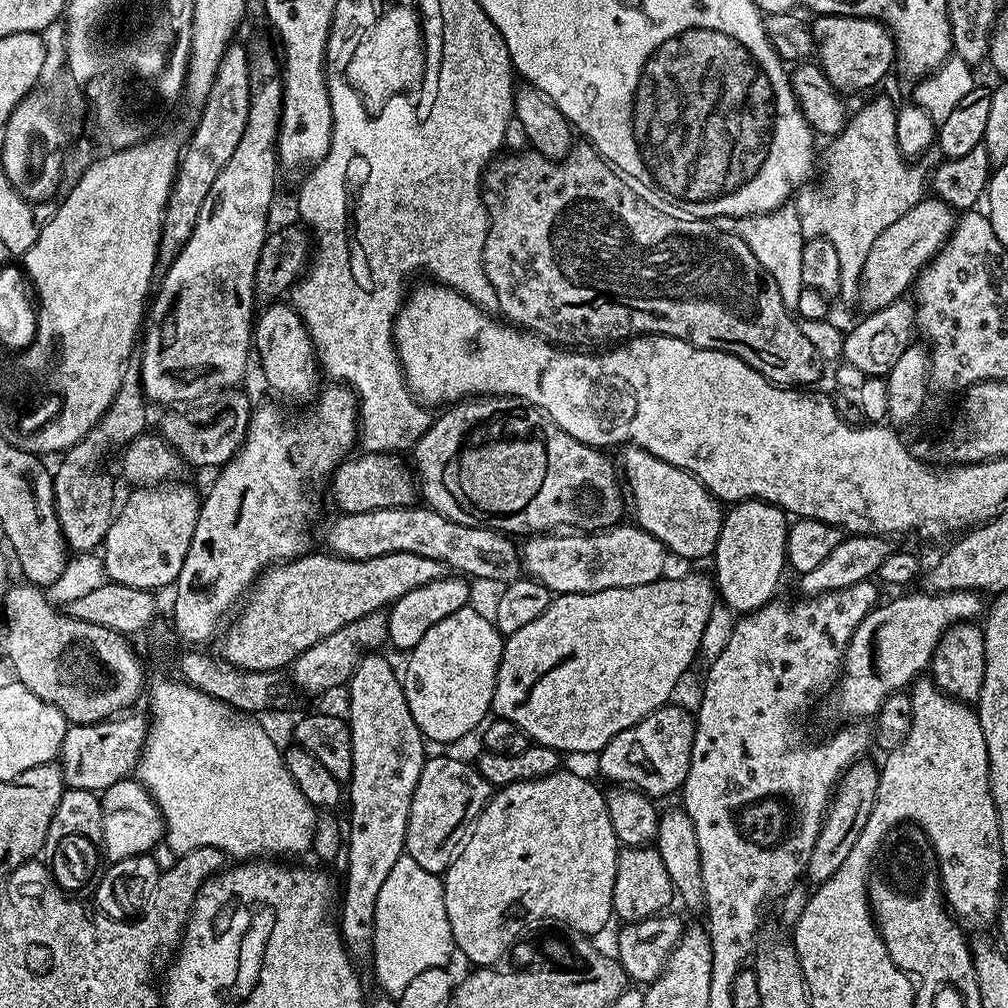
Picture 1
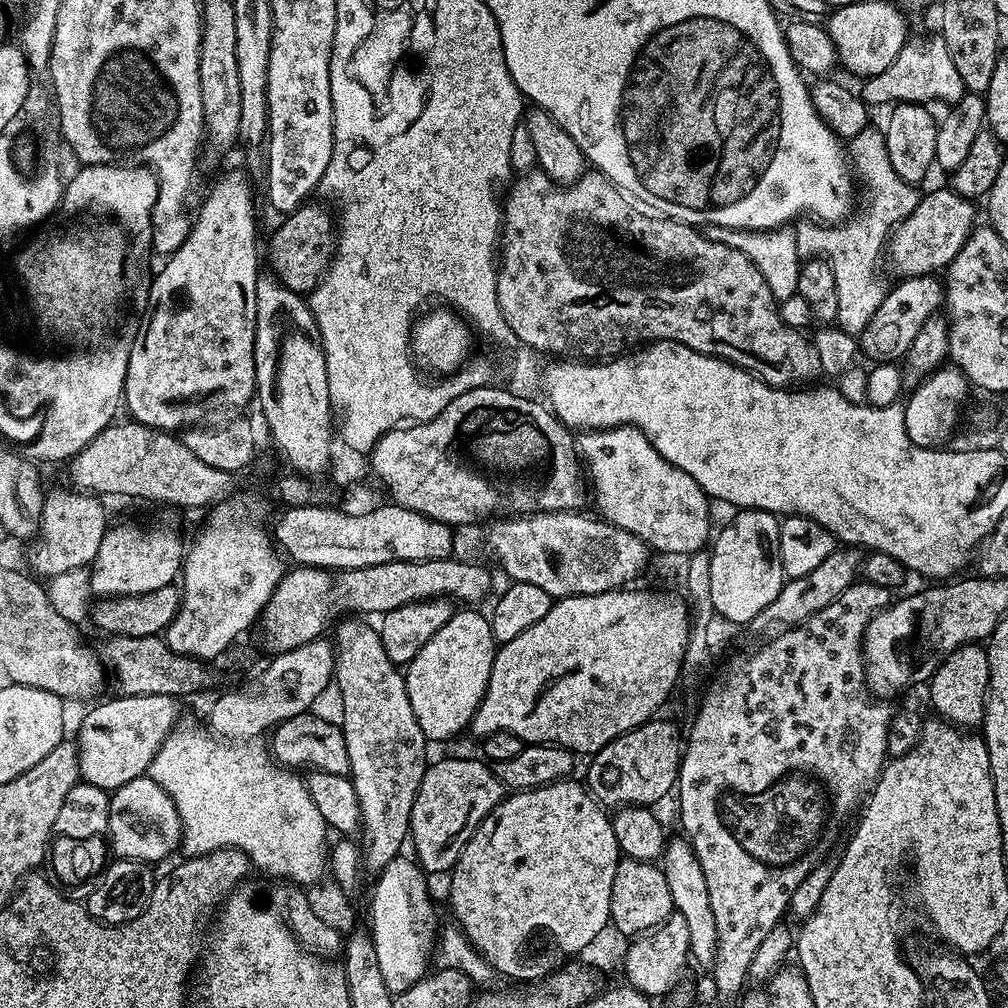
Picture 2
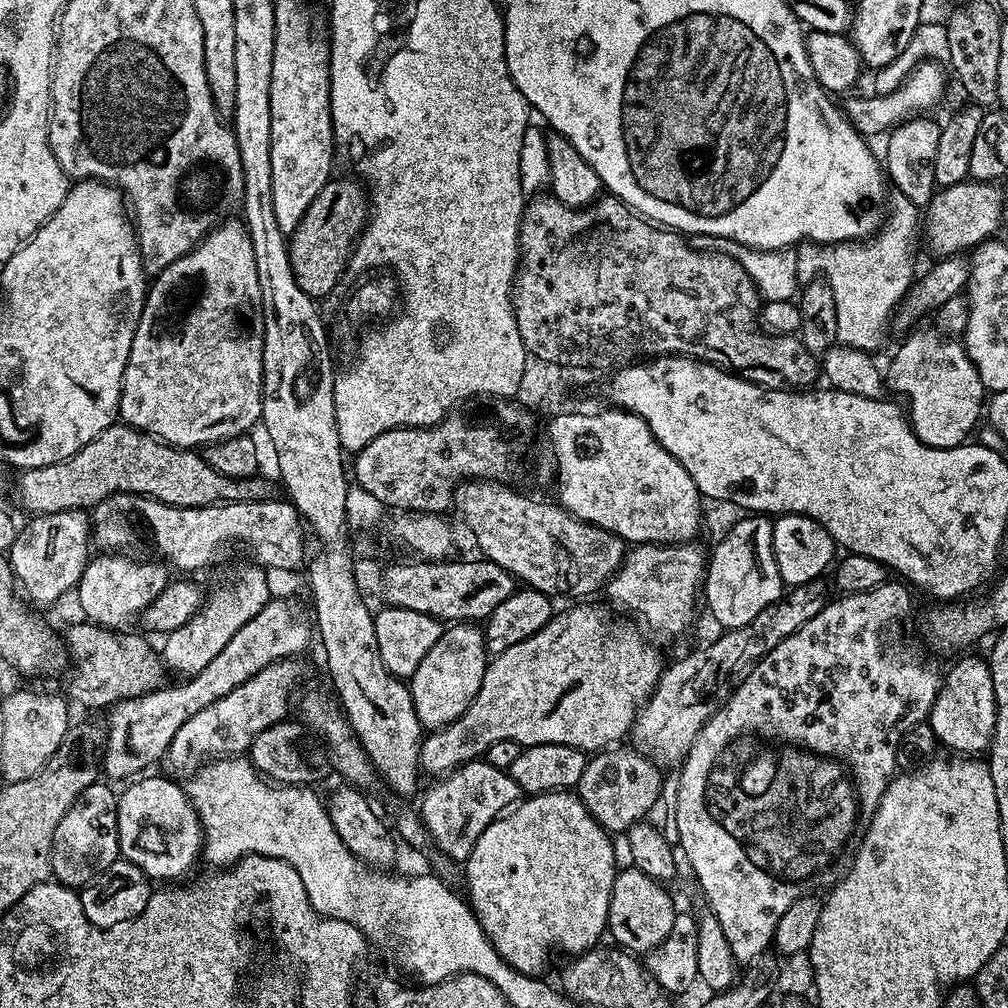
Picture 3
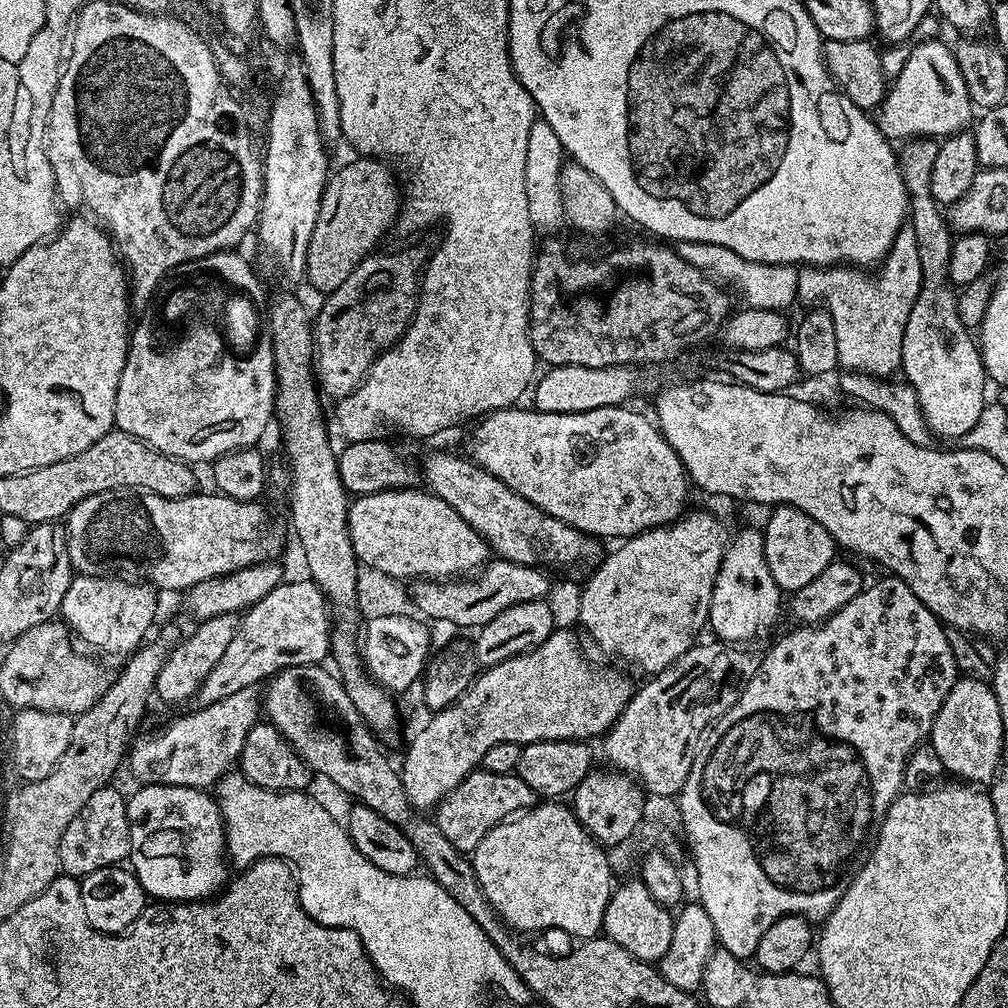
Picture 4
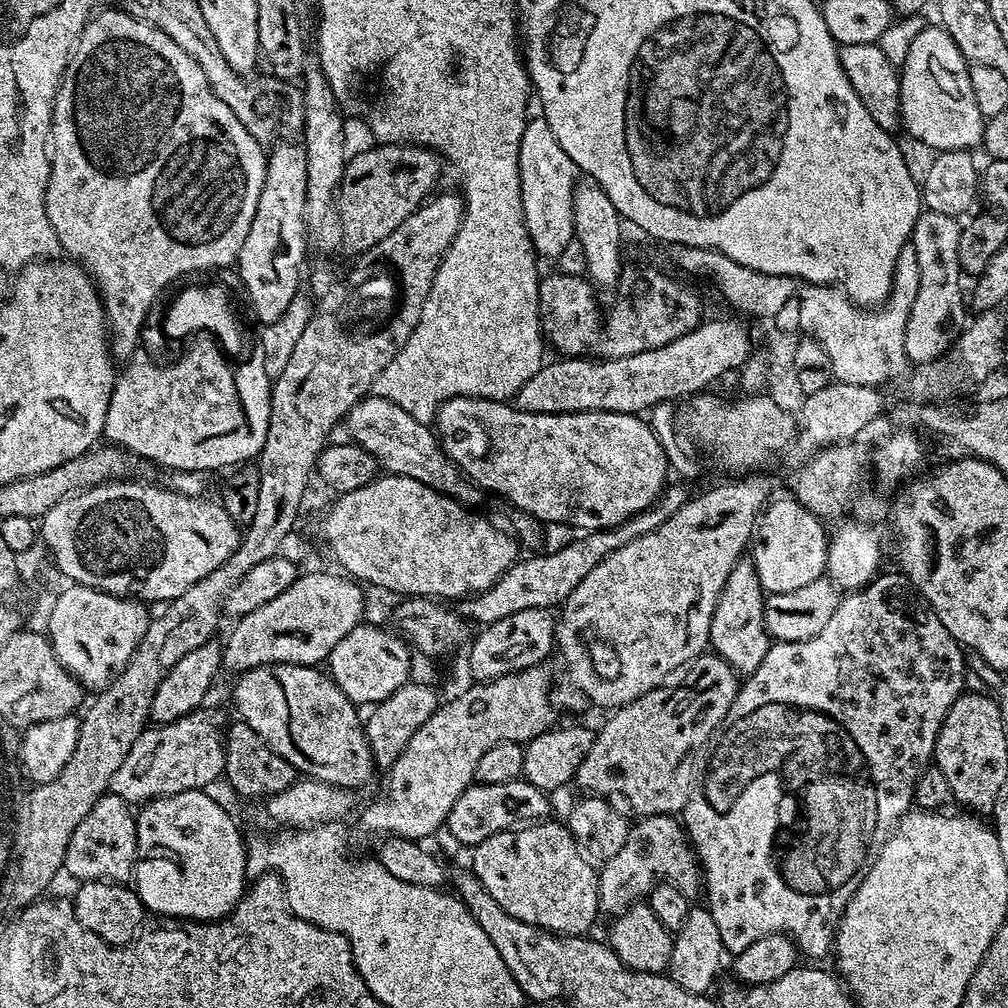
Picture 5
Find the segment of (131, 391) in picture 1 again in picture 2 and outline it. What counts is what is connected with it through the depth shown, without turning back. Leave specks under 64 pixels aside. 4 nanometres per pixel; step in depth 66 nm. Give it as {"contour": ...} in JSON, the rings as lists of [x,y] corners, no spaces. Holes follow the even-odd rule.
{"contour":[[[60,488],[57,492],[49,491],[44,498],[44,510],[40,520],[38,541],[40,545],[32,552],[31,571],[37,577],[67,577],[70,570],[87,569],[98,554],[98,546],[102,546],[102,538],[107,534],[110,521],[104,509],[105,502],[95,494],[73,494]]]}

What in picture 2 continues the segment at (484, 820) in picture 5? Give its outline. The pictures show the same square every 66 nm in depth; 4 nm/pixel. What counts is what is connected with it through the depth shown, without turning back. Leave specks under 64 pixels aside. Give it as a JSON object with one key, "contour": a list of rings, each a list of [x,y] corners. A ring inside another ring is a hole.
{"contour":[[[433,759],[424,772],[422,786],[418,786],[410,818],[410,848],[412,844],[421,869],[433,874],[455,868],[477,826],[499,806],[505,795],[504,783],[483,759]]]}

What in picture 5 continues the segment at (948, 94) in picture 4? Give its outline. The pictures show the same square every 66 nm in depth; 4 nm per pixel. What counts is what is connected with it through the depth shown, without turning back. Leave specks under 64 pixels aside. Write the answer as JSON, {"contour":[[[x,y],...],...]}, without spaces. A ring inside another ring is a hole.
{"contour":[[[942,26],[924,28],[908,44],[908,57],[900,73],[900,122],[916,140],[937,153],[976,150],[984,143],[985,118],[978,110],[974,86],[970,86],[970,64],[958,50],[954,38]]]}

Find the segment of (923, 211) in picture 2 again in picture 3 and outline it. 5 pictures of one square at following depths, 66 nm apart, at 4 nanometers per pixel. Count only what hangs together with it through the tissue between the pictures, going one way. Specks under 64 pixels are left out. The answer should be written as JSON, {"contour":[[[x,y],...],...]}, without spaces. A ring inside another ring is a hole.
{"contour":[[[969,179],[935,191],[924,212],[928,222],[928,244],[936,252],[935,255],[946,257],[963,253],[991,239],[997,233],[995,231],[1000,226],[1004,212],[1004,196],[998,187],[1000,186],[994,182],[977,182]]]}

